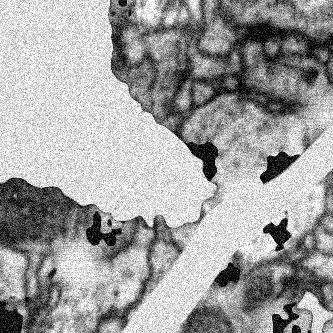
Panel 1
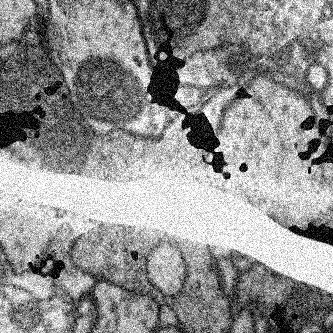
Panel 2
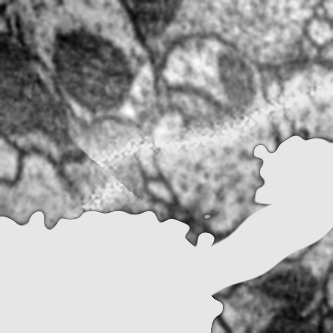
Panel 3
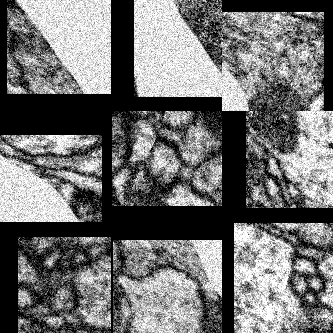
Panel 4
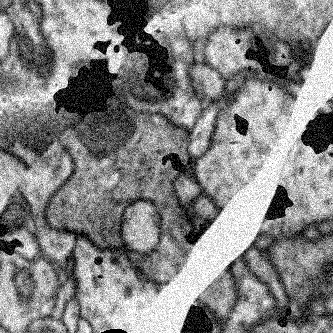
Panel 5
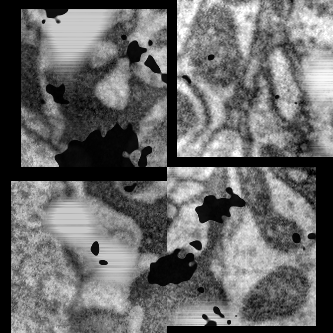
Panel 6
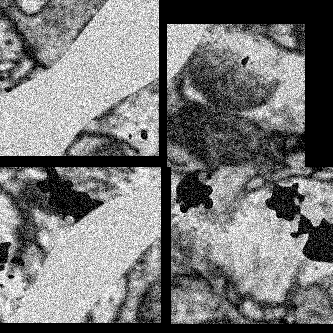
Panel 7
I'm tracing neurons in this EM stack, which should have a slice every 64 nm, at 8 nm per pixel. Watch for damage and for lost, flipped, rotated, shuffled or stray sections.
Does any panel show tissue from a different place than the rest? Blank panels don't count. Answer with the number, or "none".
6

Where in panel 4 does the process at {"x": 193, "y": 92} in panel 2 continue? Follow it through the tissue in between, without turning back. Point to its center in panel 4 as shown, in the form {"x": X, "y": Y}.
{"x": 165, "y": 163}

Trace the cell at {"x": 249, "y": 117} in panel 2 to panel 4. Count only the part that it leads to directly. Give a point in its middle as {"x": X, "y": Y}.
{"x": 254, "y": 289}

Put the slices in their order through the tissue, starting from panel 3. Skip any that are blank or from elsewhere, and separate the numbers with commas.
3, 7, 2, 5, 1, 4

